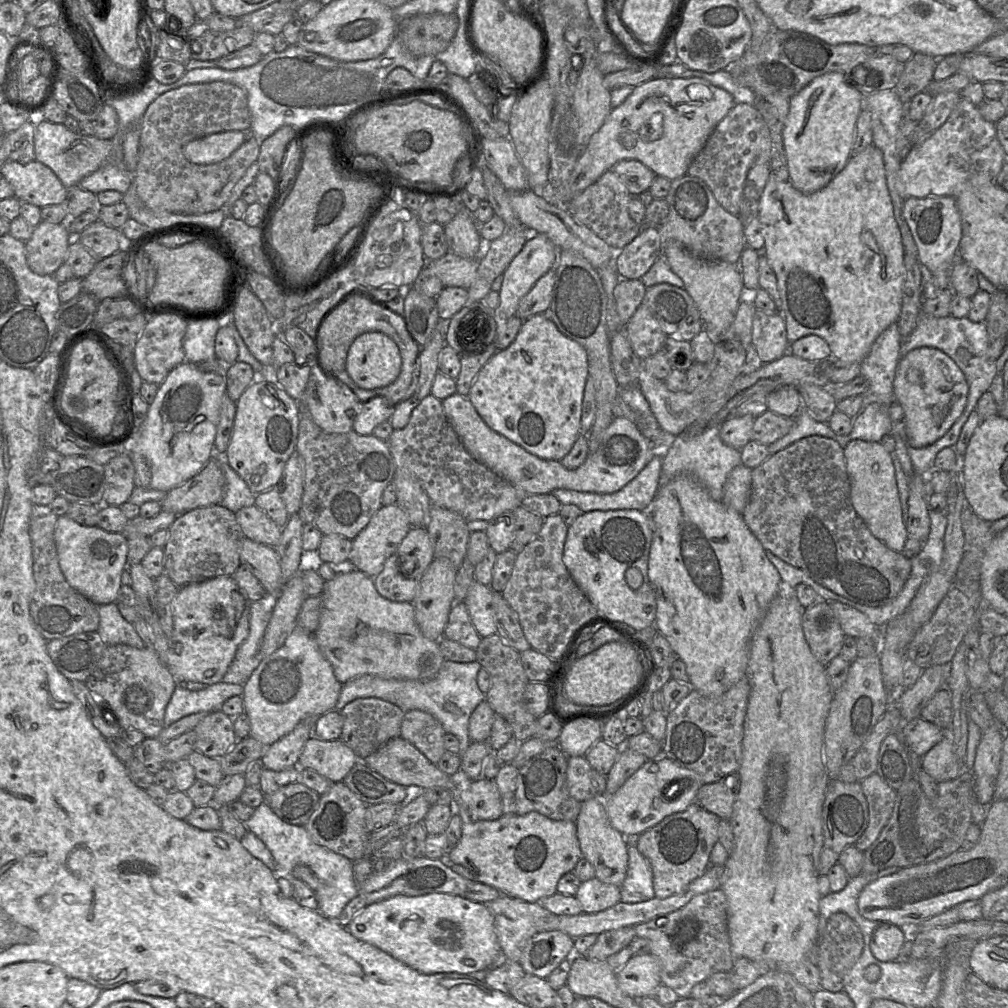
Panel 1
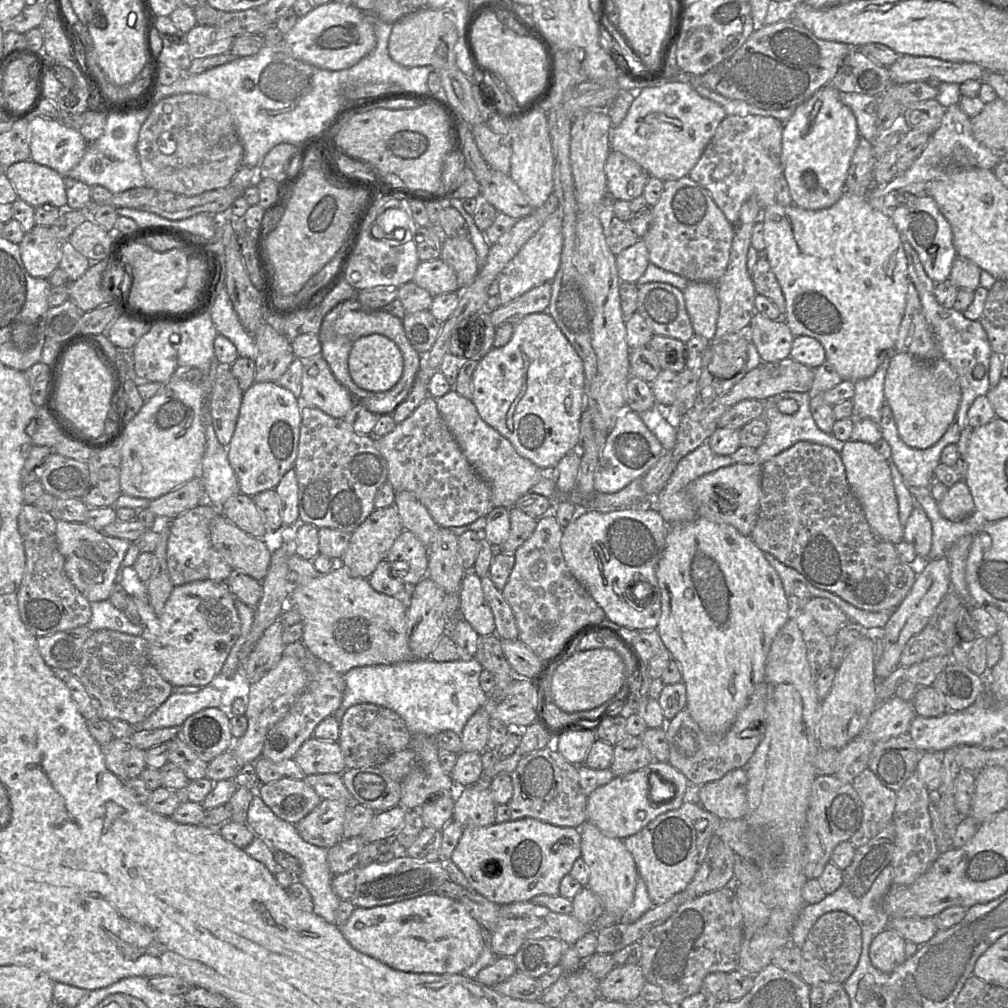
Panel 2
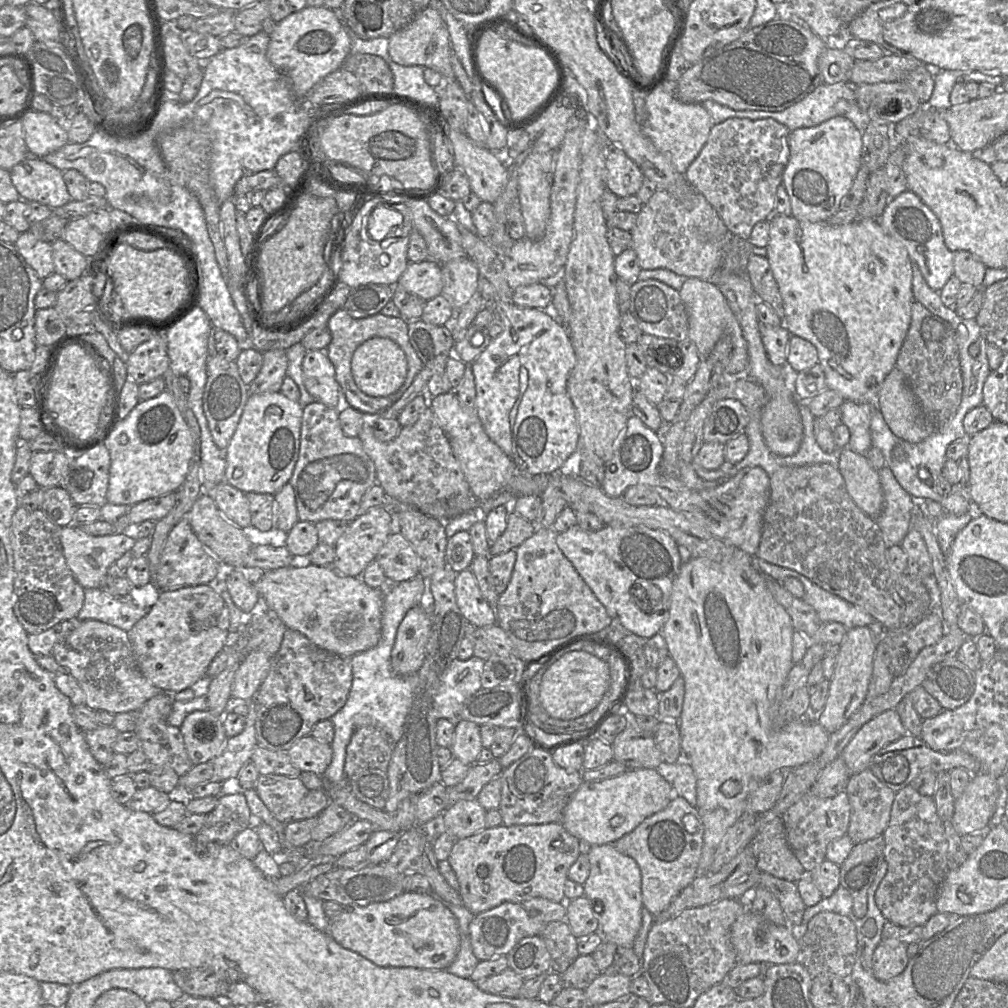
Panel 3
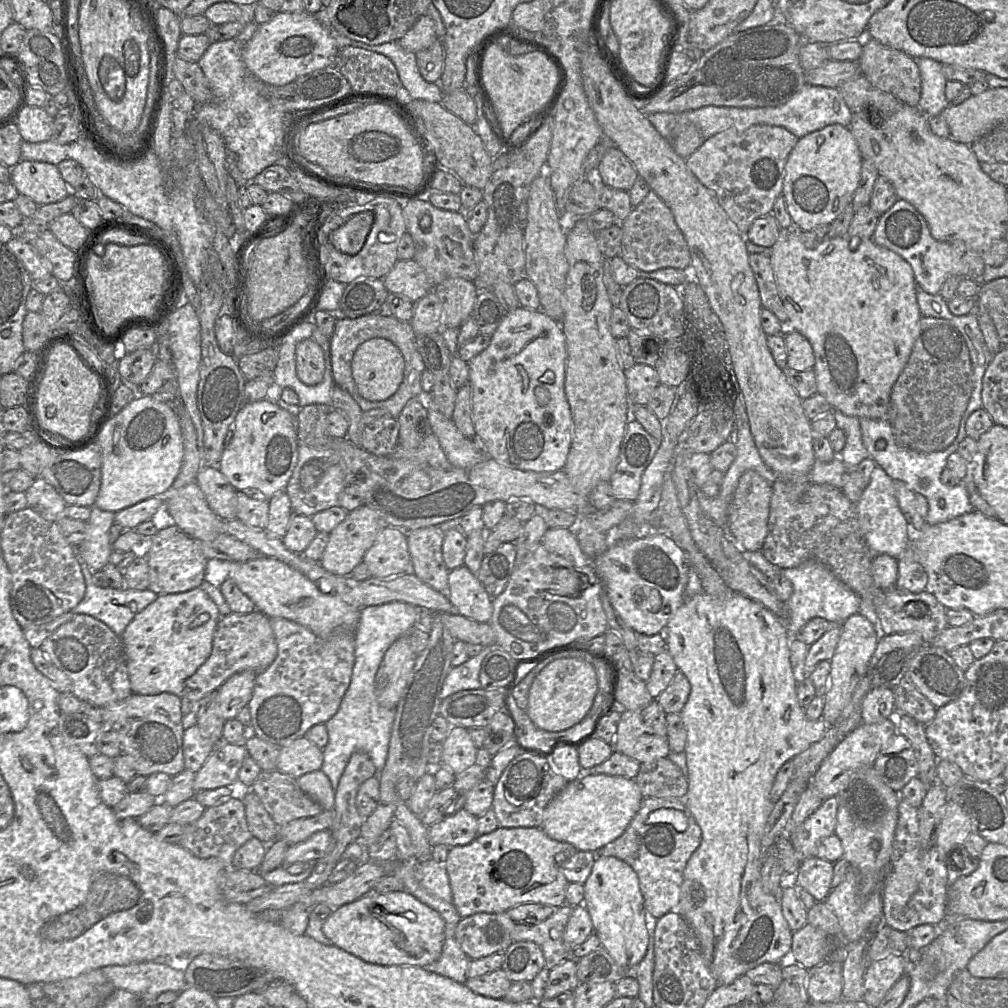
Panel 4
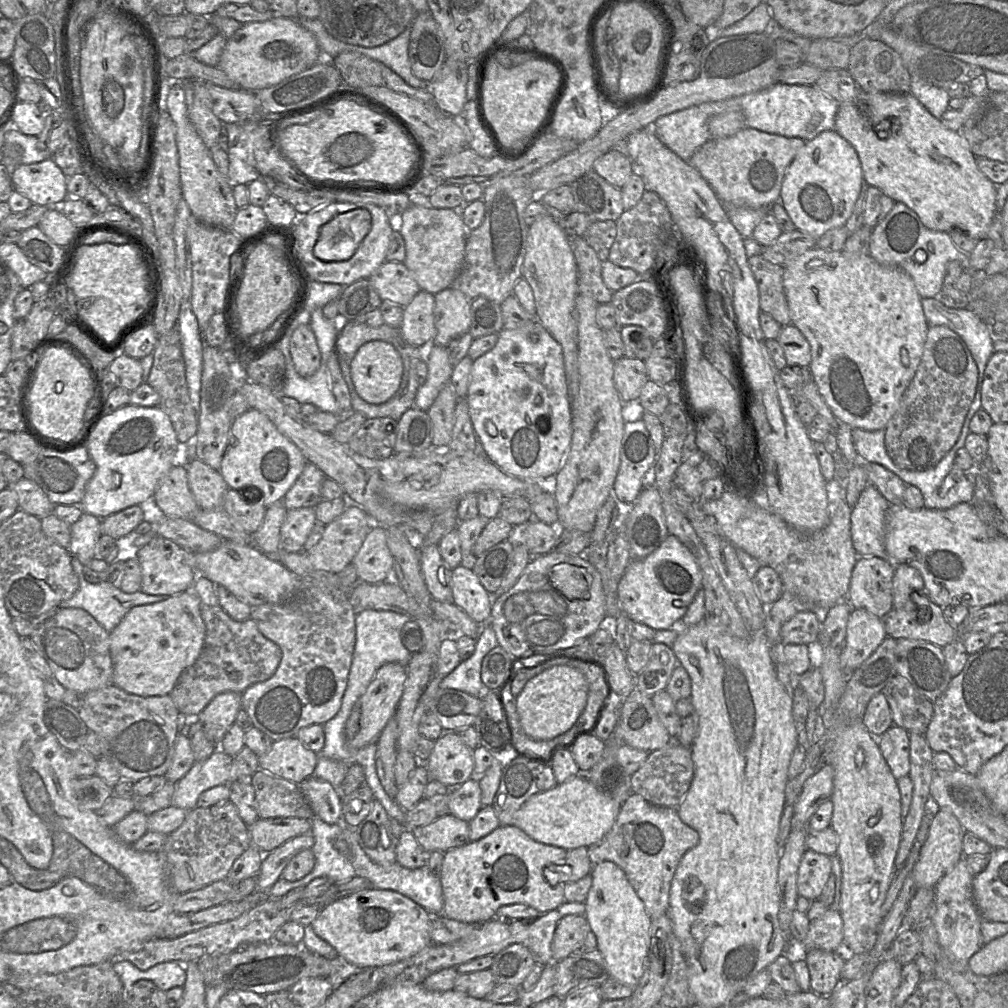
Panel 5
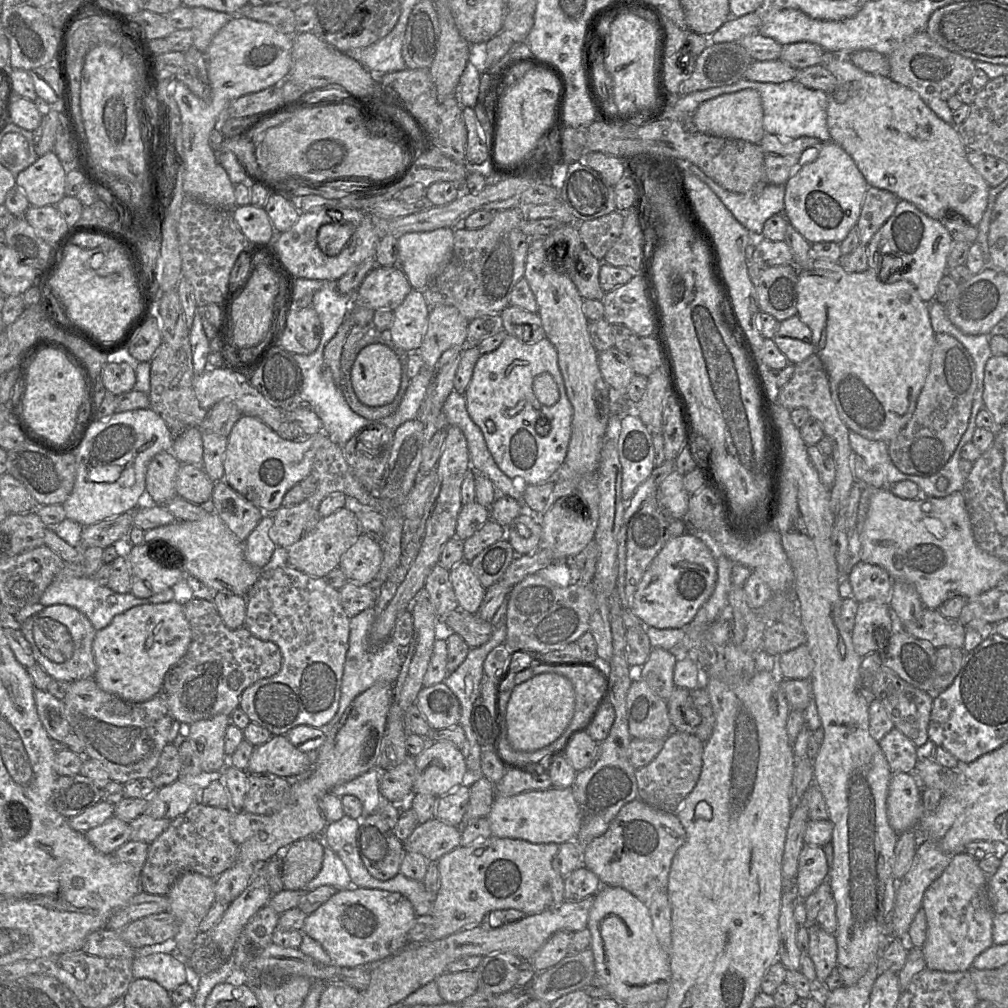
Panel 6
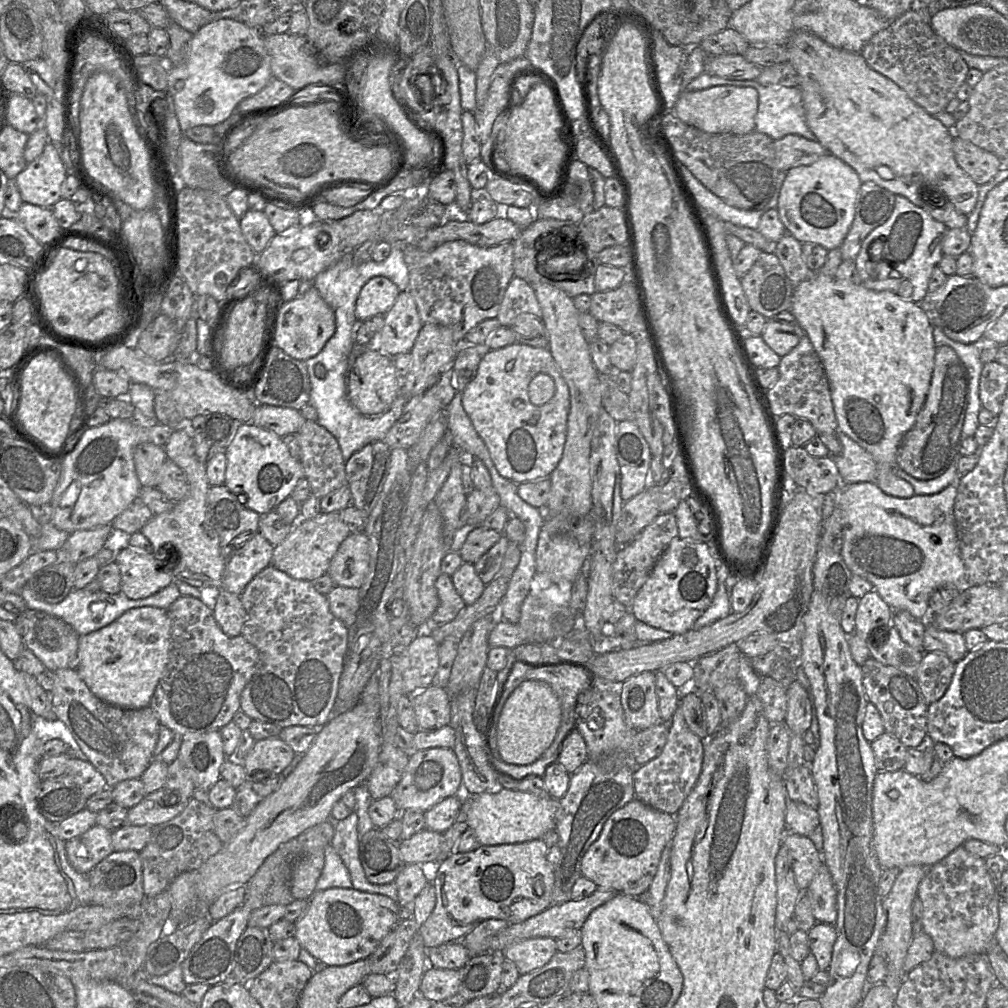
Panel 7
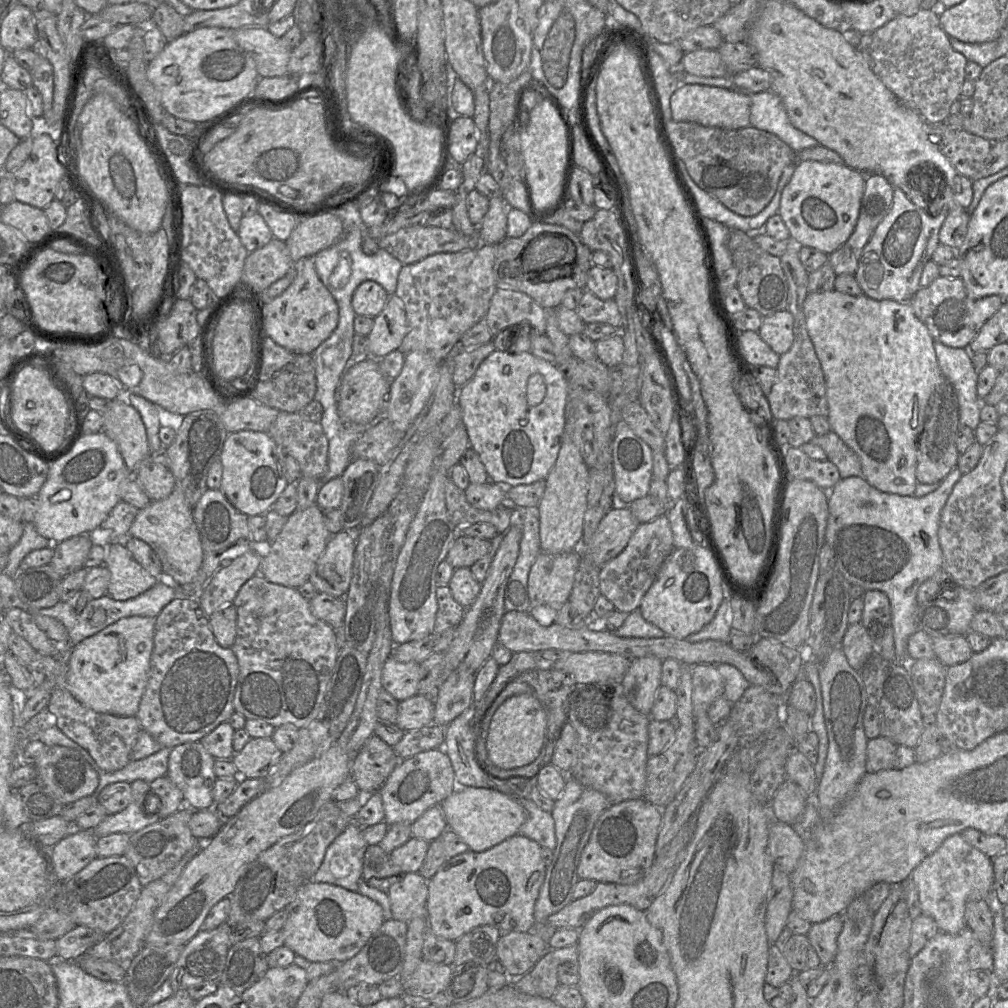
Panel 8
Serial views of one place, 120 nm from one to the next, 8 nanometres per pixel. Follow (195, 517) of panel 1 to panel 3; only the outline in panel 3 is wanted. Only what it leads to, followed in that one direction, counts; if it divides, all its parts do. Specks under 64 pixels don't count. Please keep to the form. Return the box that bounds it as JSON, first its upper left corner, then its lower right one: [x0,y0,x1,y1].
[150,517,218,591]

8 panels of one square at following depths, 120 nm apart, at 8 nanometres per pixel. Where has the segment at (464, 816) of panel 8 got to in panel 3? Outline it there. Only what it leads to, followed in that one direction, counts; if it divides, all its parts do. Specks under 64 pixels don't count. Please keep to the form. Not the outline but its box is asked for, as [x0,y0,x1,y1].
[561,769,673,847]

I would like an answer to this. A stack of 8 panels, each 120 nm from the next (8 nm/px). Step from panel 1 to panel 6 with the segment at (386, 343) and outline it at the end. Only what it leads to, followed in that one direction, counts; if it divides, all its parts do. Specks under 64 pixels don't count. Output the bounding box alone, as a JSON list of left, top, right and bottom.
[351,343,401,407]

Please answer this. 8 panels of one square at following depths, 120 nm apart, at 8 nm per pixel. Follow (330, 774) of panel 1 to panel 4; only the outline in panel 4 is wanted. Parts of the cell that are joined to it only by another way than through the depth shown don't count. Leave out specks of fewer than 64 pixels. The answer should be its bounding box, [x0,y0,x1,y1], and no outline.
[276,736,323,779]

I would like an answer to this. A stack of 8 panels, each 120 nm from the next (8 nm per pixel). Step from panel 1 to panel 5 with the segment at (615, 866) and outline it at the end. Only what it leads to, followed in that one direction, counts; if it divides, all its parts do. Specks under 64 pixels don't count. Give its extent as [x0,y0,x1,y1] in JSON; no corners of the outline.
[584,861,652,988]

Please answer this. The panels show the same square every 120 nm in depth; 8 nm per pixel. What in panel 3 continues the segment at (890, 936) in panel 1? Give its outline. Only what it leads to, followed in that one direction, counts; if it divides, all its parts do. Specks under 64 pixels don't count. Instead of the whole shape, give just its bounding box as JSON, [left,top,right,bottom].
[873,939,909,981]

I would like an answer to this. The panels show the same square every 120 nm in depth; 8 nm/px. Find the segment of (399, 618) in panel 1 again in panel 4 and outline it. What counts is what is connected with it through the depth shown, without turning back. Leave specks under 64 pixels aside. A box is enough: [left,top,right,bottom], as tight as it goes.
[228,556,360,637]

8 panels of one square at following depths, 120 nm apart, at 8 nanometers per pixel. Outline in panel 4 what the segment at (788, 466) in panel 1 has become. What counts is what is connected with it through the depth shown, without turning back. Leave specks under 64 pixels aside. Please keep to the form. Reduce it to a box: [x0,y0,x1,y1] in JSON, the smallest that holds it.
[761,477,948,644]

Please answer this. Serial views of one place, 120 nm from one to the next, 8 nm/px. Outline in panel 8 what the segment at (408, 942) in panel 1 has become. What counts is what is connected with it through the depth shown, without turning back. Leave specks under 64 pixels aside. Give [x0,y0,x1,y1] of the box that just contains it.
[282,880,385,963]

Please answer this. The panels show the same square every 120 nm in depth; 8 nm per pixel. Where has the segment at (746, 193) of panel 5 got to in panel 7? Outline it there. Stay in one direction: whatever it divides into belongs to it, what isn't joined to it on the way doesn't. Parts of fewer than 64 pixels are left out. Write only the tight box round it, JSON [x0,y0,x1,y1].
[774,134,828,171]

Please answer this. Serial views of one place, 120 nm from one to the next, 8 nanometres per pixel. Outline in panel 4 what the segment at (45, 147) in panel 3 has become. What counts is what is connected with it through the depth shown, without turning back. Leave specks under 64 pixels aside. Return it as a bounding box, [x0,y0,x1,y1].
[15,103,53,142]

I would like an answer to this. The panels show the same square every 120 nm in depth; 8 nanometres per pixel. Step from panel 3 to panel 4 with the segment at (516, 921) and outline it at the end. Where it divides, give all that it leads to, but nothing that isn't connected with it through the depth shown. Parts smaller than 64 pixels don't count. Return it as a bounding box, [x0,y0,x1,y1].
[455,912,516,959]

